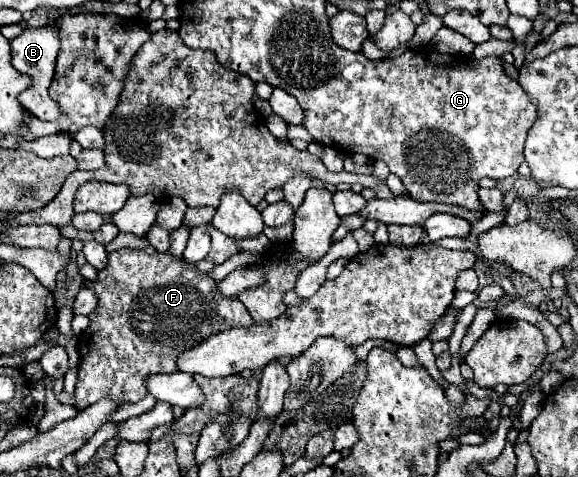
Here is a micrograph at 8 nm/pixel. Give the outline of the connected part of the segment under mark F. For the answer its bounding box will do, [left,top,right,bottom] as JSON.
[75,245,255,409]

